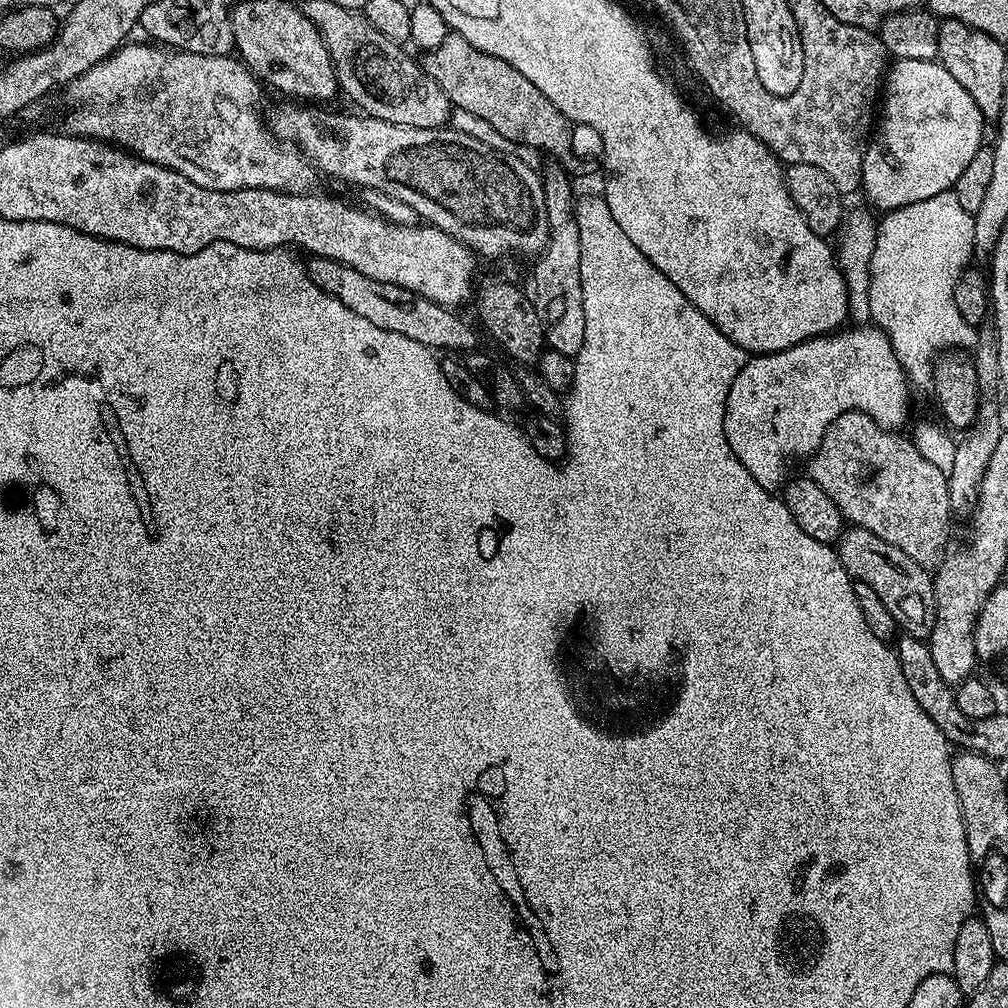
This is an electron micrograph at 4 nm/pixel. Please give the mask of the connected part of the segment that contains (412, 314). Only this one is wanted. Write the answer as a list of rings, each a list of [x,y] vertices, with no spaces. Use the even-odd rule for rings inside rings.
[[[309,255],[306,260],[308,277],[318,290],[338,298],[346,310],[354,310],[366,322],[374,322],[382,330],[390,330],[394,334],[402,334],[402,338],[414,338],[422,346],[433,350],[445,348],[448,354],[467,354],[477,347],[476,332],[453,309],[443,308],[440,304],[430,302],[402,286],[394,286],[390,282],[378,282],[378,278],[370,278],[366,274],[358,274],[350,266],[342,262],[334,262],[330,258]]]

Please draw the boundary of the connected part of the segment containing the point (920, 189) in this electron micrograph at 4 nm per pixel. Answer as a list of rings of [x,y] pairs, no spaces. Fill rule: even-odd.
[[[893,59],[882,84],[882,111],[874,132],[874,148],[880,152],[864,153],[862,196],[879,210],[891,210],[955,189],[962,170],[985,143],[984,127],[985,118],[974,98],[943,64]]]

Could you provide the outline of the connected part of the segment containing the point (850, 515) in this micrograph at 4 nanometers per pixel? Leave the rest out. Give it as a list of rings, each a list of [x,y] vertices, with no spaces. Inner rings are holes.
[[[847,412],[826,430],[818,450],[810,457],[812,472],[810,479],[818,482],[830,498],[838,506],[849,525],[870,530],[870,534],[878,534],[882,542],[890,542],[890,546],[898,546],[902,554],[910,554],[918,566],[929,570],[935,569],[946,555],[944,543],[948,540],[948,516],[952,512],[948,498],[948,477],[938,466],[926,462],[922,454],[913,446],[907,435],[878,426],[874,418],[861,412]]]

